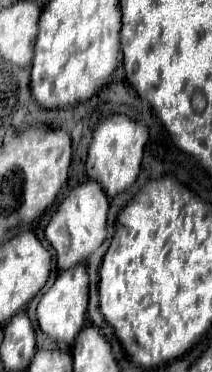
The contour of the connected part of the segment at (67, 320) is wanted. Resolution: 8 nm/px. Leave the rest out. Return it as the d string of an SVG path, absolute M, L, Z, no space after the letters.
M85 264L73 266L71 270L61 270L57 274L55 284L41 296L41 302L37 306L37 320L39 328L57 344L65 346L75 340L75 334L79 332L79 326L87 322L87 300L89 300L89 278Z

